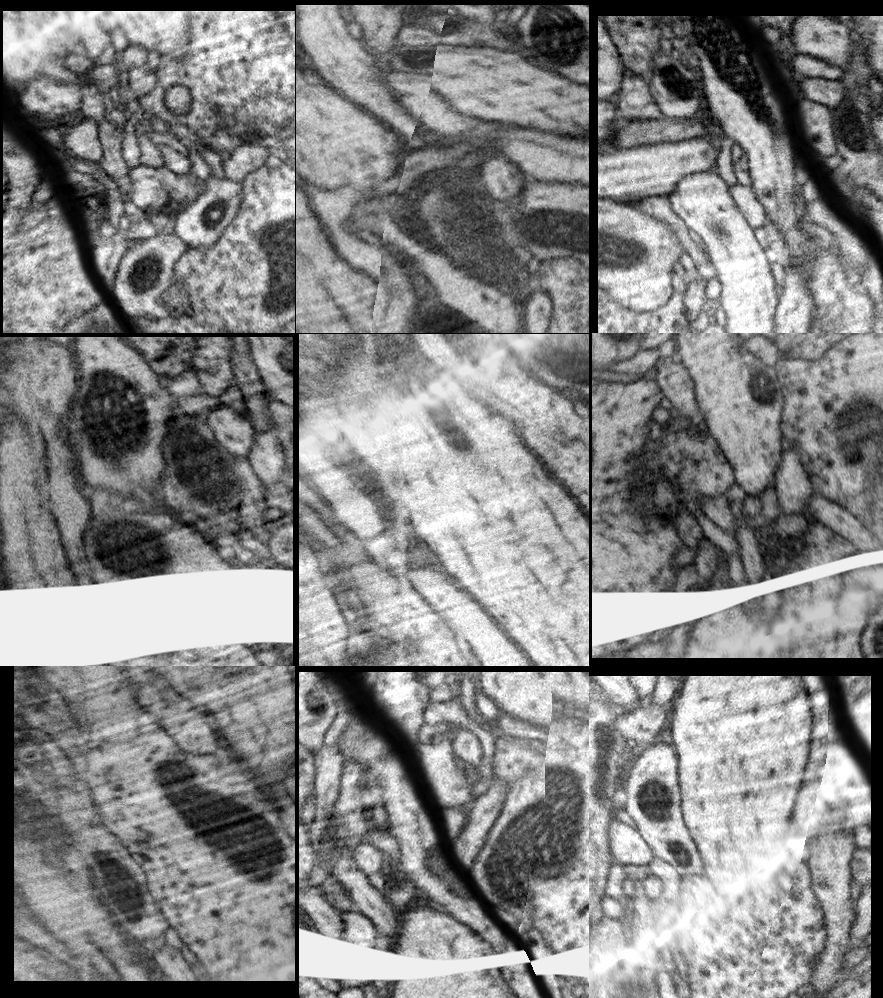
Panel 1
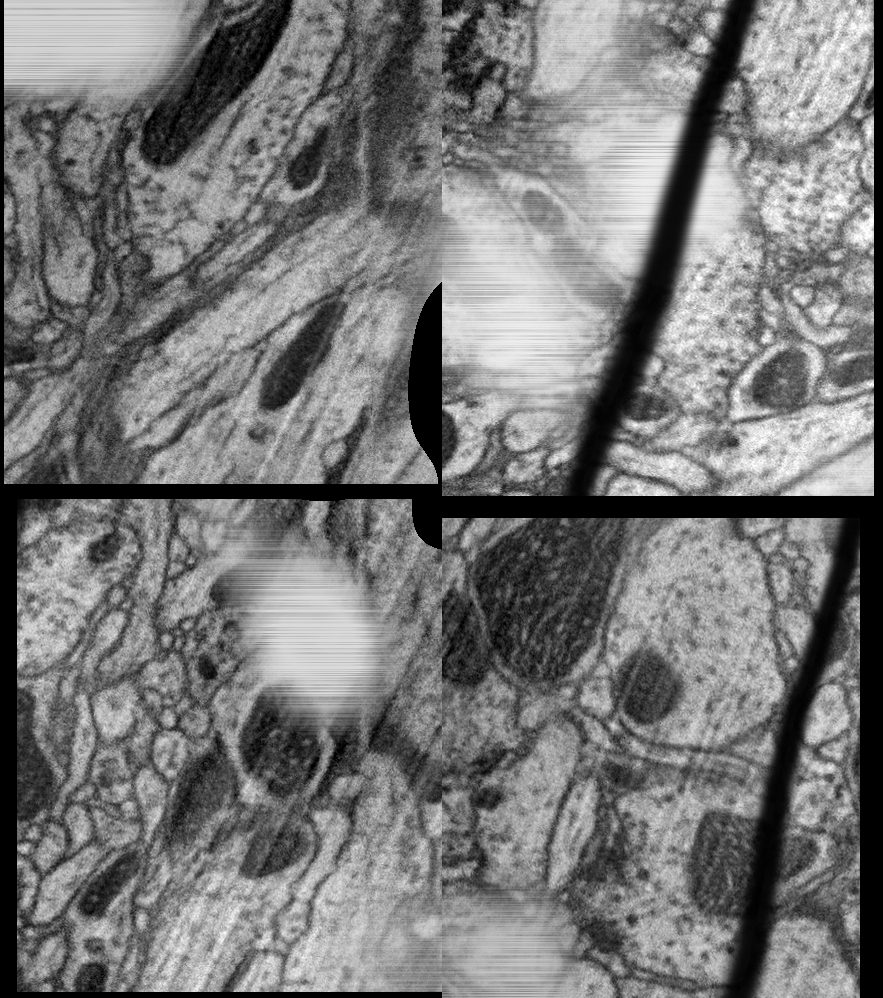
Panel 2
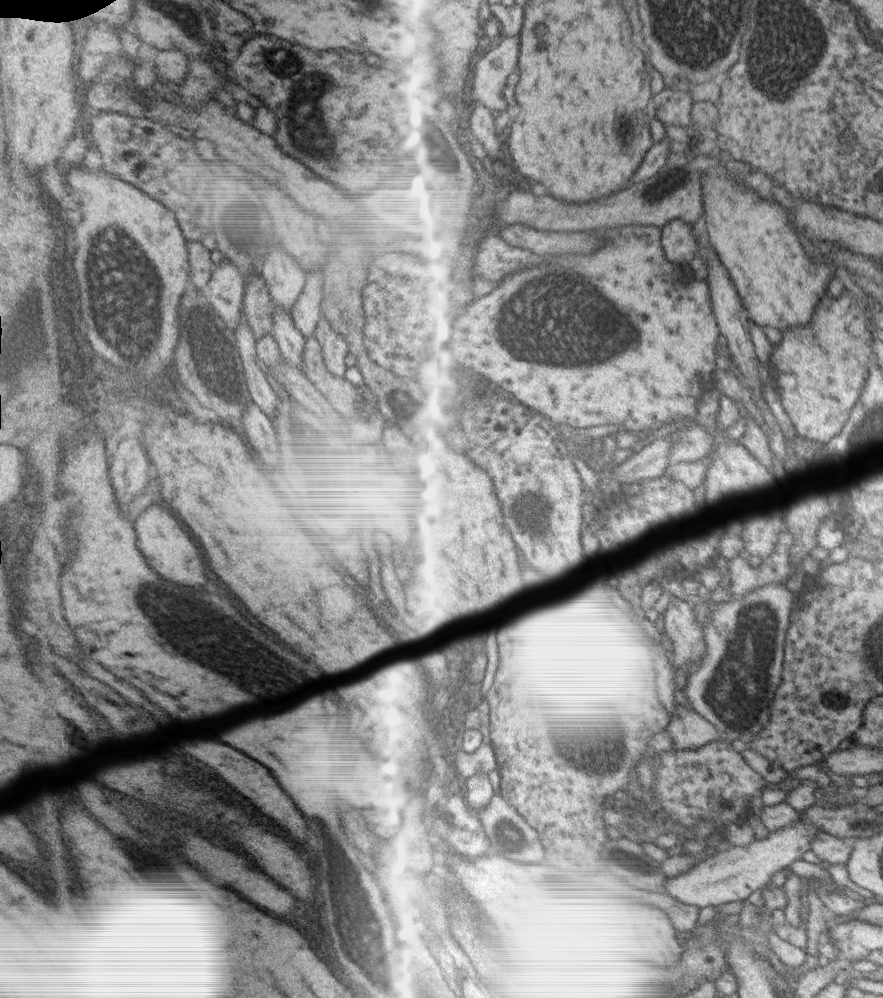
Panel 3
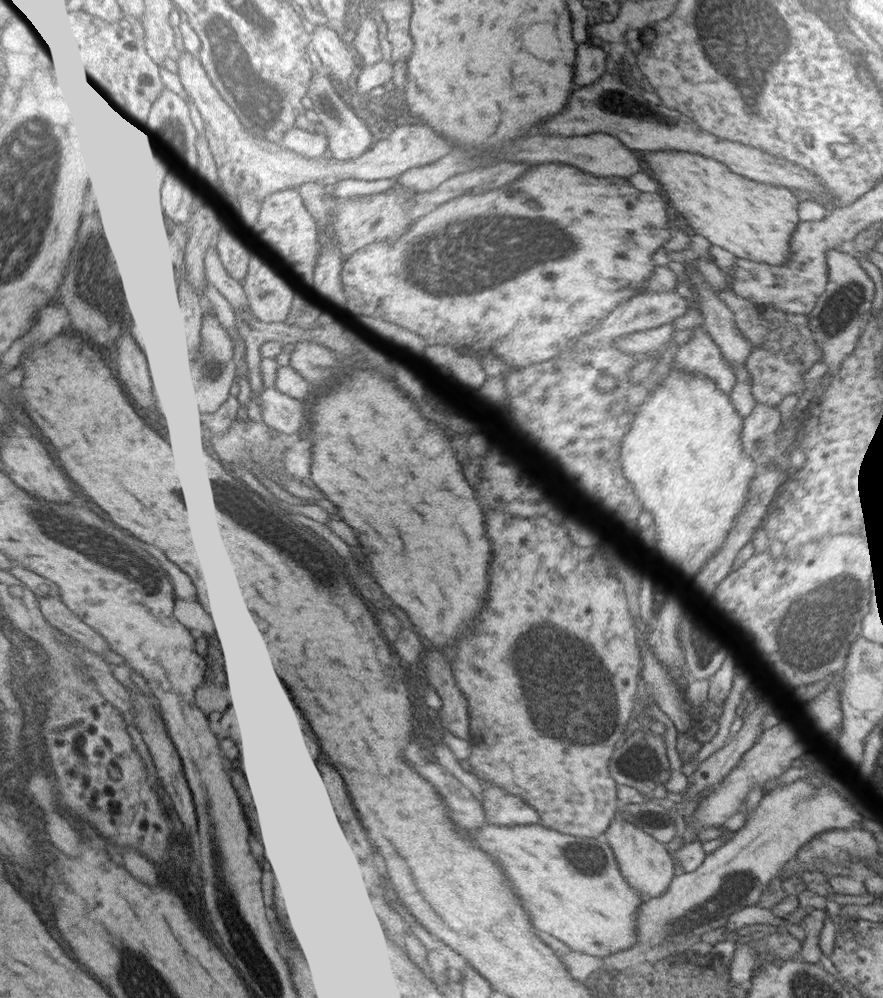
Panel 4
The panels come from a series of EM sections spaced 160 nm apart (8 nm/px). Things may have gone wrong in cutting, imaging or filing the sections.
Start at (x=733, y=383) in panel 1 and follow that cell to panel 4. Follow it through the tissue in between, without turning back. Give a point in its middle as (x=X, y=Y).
(x=743, y=216)

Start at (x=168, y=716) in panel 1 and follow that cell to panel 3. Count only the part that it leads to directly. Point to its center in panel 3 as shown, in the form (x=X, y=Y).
(x=170, y=546)

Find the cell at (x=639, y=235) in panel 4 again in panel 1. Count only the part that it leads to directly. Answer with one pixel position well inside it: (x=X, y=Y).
(x=557, y=809)

